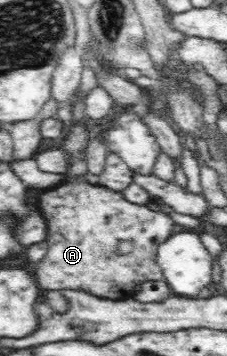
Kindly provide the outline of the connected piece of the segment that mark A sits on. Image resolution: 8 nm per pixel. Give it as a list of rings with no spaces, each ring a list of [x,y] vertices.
[[[76,94],[67,102],[67,104],[72,103],[72,118],[73,118],[73,128],[72,130],[64,135],[65,140],[63,142],[62,148],[69,151],[71,153],[71,166],[69,166],[69,172],[66,174],[69,175],[69,182],[62,184],[61,186],[55,187],[54,189],[48,189],[43,191],[40,194],[39,202],[39,212],[42,217],[45,219],[47,223],[47,232],[46,232],[46,243],[48,244],[48,251],[46,252],[45,258],[40,260],[38,264],[35,264],[35,270],[33,270],[34,280],[36,281],[37,286],[40,289],[47,290],[63,290],[63,289],[77,289],[77,290],[86,290],[87,292],[93,293],[95,296],[108,298],[108,299],[127,299],[133,296],[133,288],[143,282],[150,281],[164,281],[164,277],[162,276],[162,271],[159,268],[159,265],[156,263],[156,250],[161,243],[164,243],[170,236],[173,234],[173,226],[175,226],[175,222],[169,217],[163,214],[161,211],[154,212],[153,210],[149,210],[147,206],[141,206],[139,204],[132,204],[128,202],[122,193],[115,192],[109,189],[102,188],[101,185],[94,185],[91,183],[87,183],[84,178],[84,175],[87,175],[88,167],[87,158],[84,158],[84,149],[88,146],[88,141],[90,140],[90,134],[85,125],[85,119],[87,116],[85,109],[83,108],[82,100],[85,98],[78,97]]]

